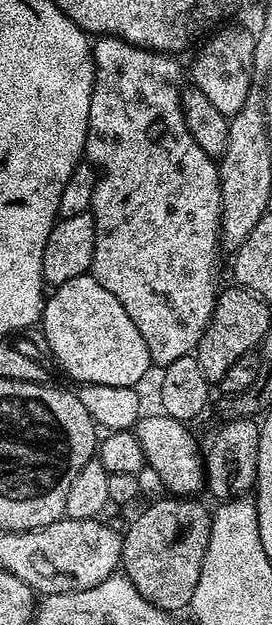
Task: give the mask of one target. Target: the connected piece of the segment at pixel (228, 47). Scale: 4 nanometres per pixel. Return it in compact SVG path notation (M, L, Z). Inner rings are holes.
M229 23L218 28L203 44L191 71L194 86L204 91L212 100L213 107L230 117L244 106L249 91L253 88L255 72L253 54L256 47L255 33L241 25Z

